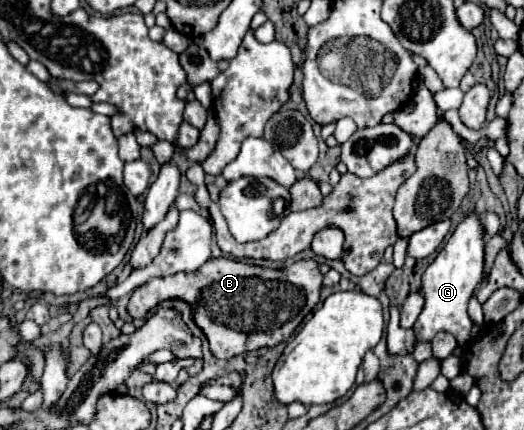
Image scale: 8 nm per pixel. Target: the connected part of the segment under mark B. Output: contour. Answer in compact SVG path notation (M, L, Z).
M220 257L206 261L198 271L192 273L150 279L130 297L128 313L134 319L140 319L160 301L184 299L194 309L192 317L206 333L210 351L218 359L230 359L260 347L274 347L288 339L320 301L320 287L322 273L314 259L300 259L284 269L264 269Z

